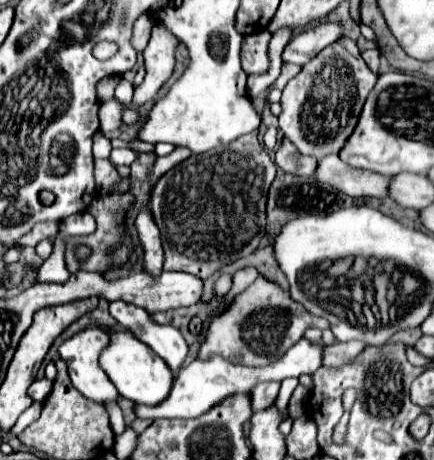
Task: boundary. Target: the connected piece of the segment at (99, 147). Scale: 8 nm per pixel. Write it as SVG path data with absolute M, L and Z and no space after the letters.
M98 131L96 137L93 137L92 151L96 159L110 159L112 145L110 145L110 141L106 139L101 131Z

